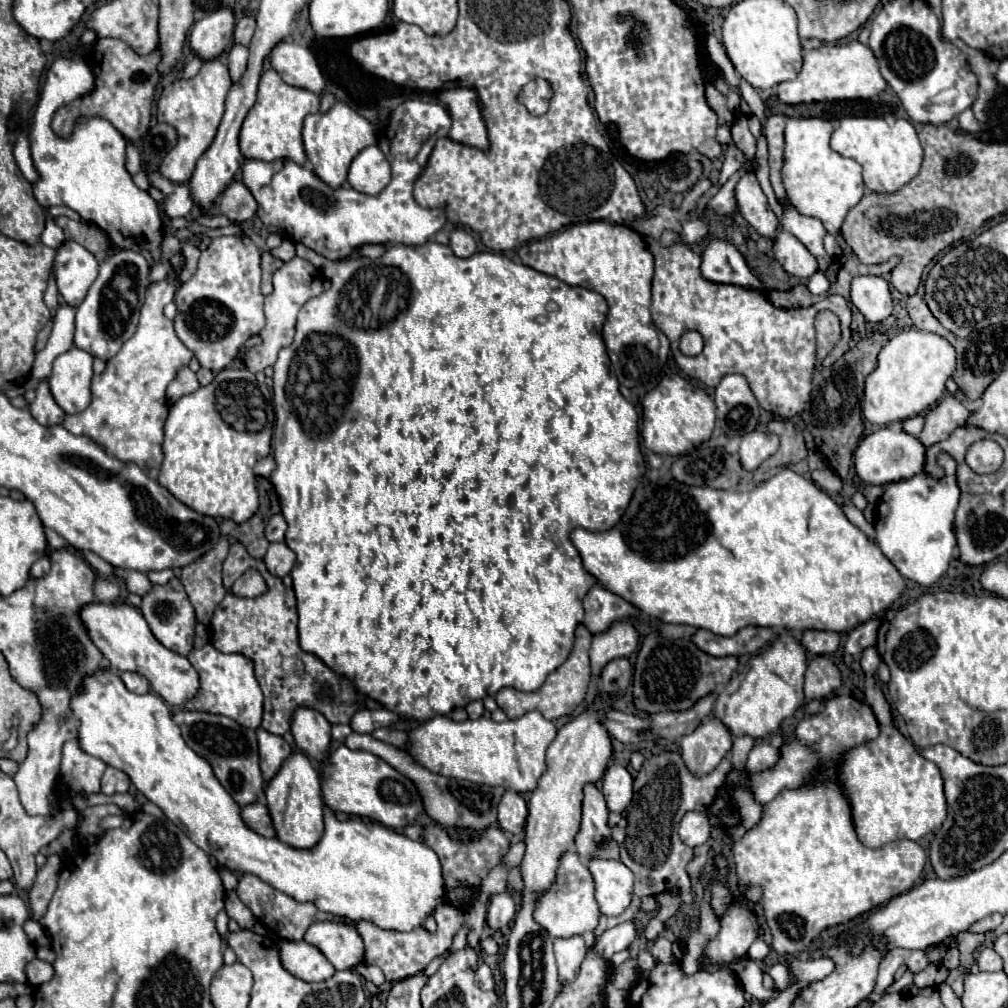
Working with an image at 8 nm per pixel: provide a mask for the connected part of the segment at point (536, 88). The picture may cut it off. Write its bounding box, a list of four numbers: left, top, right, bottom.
[520,78,552,116]

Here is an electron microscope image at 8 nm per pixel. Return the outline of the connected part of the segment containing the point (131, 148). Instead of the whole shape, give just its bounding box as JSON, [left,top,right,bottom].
[126,138,142,174]

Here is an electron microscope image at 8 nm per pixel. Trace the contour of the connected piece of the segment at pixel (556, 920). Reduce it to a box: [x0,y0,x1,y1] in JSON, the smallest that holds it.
[534,852,600,938]

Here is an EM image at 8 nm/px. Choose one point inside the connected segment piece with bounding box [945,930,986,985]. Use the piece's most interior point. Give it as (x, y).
(967, 942)

